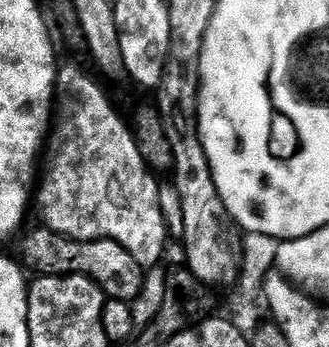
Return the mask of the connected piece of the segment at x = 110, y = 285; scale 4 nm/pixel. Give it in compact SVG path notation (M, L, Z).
M49 229L42 231L30 231L23 234L22 255L20 259L32 270L43 275L86 275L94 280L107 296L114 299L126 299L133 301L142 292L144 278L143 268L138 266L130 254L120 244L111 239L93 239L83 243L81 239L67 239L65 235L57 235Z

